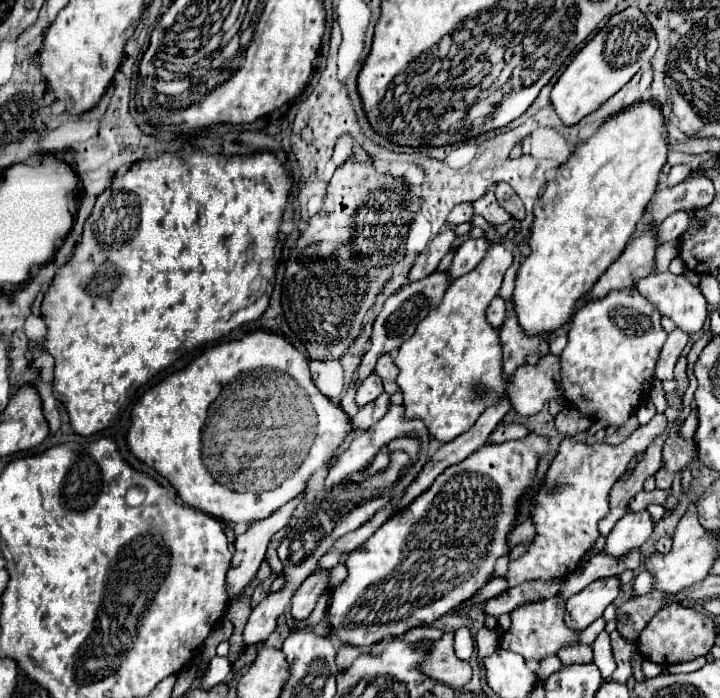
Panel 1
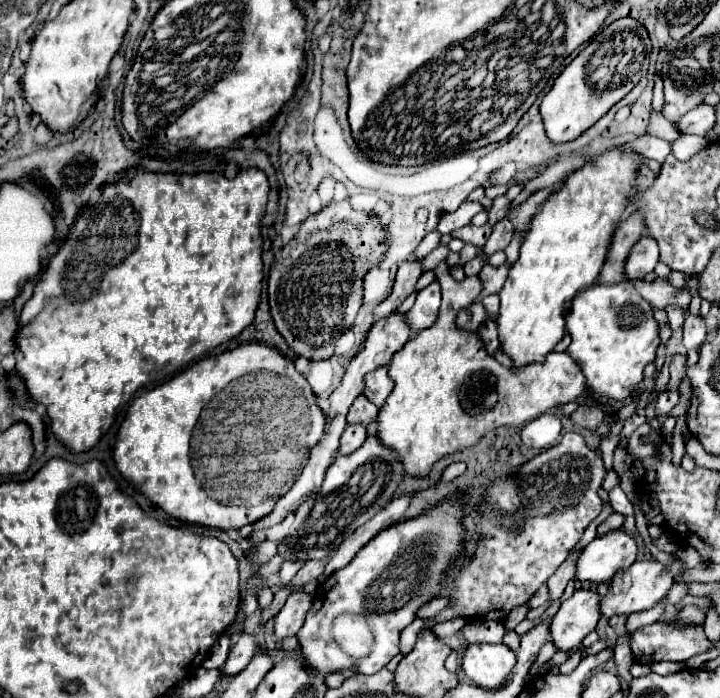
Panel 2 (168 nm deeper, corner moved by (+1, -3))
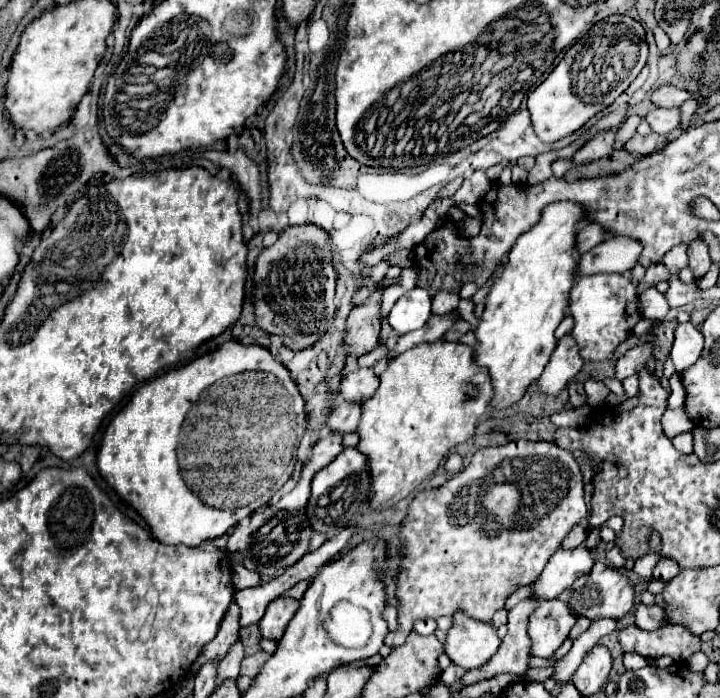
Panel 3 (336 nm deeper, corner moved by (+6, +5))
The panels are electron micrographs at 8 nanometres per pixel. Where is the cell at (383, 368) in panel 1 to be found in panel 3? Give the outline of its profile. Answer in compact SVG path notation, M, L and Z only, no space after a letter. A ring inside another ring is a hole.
M359 368L359 370L349 372L343 378L339 390L345 400L365 402L367 398L375 394L377 386L379 386L379 376L373 372L373 368Z

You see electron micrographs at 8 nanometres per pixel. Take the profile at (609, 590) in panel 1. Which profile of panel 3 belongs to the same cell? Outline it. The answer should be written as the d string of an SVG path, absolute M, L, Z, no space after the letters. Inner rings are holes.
M561 598L541 602L539 608L529 618L529 636L533 642L533 656L553 656L555 650L567 640L577 616L567 608Z

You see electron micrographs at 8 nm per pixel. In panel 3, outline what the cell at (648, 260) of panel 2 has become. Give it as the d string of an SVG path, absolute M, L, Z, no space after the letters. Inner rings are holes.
M613 236L579 258L577 274L629 274L639 262L639 252L643 252L643 244L639 244L639 240L631 240L629 236Z

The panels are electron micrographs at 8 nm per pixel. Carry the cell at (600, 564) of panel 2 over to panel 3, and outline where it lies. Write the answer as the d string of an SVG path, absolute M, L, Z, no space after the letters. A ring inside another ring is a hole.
M585 544L577 548L559 548L547 562L541 576L535 580L533 596L541 600L557 598L577 578L591 572L595 564L595 552L595 548L587 548Z

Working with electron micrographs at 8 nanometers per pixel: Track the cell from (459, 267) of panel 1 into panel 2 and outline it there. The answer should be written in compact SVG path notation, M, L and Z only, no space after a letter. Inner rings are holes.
M432 282L424 290L418 292L414 306L406 314L406 322L412 332L422 332L430 328L438 318L440 308L440 284Z

